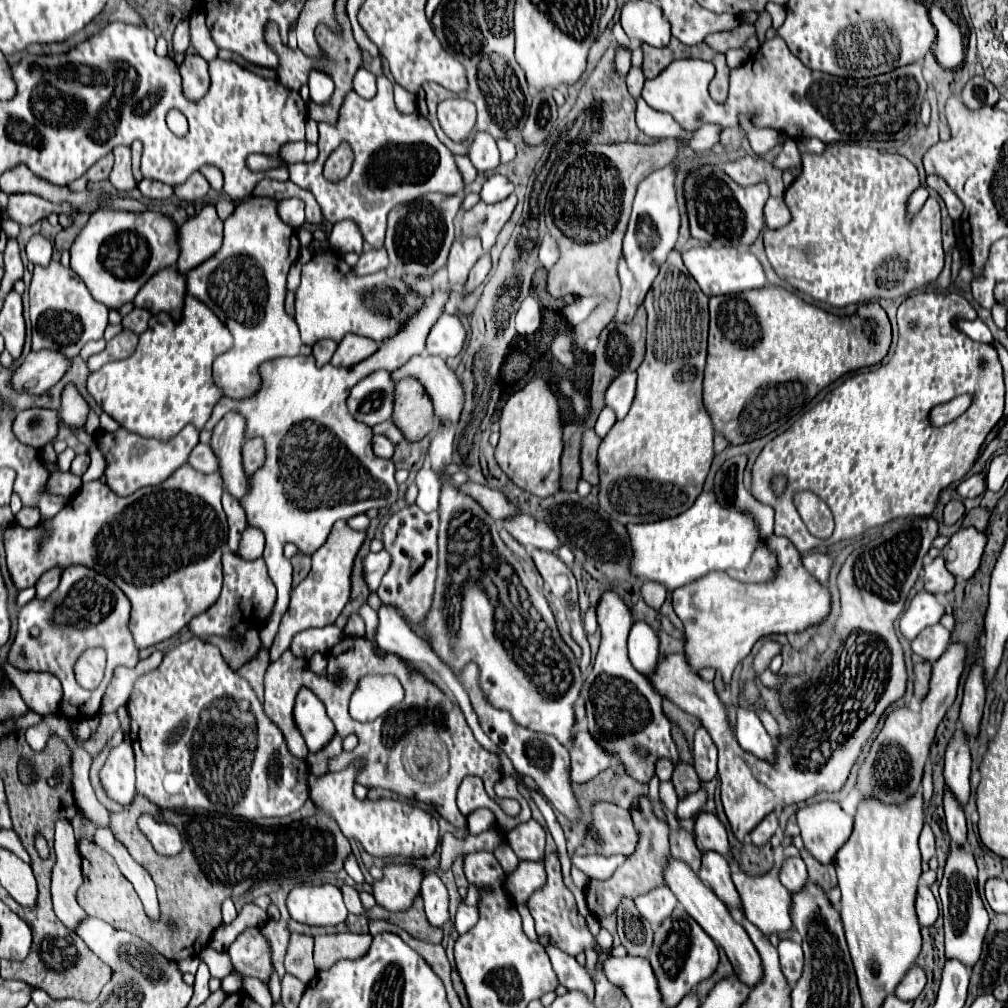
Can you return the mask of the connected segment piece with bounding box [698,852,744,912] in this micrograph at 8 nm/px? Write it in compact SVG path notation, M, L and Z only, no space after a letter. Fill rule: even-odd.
M706 852L702 856L702 870L700 870L700 880L714 890L714 894L728 906L728 908L738 908L740 912L744 912L740 894L736 890L736 886L732 884L730 878L730 866L728 860L716 852Z

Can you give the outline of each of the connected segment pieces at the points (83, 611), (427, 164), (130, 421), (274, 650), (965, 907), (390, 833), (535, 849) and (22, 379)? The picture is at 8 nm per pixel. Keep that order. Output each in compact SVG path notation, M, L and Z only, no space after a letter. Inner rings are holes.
M70 566L62 572L58 588L46 600L32 600L18 612L16 638L10 644L8 662L22 670L50 672L62 682L60 714L68 720L84 720L100 714L102 696L110 682L110 674L116 666L136 666L138 648L134 644L132 632L128 630L130 602L124 592L106 576L94 570L84 570L84 566ZM88 646L104 646L108 652L106 680L96 690L82 688L74 674L74 658L78 658Z
M378 76L376 84L378 94L372 100L364 100L350 90L340 106L338 120L334 124L318 124L320 152L314 162L286 164L286 168L294 184L310 190L316 196L328 222L336 224L340 220L352 220L372 248L382 248L386 214L394 206L414 202L428 192L440 192L446 196L456 194L464 188L464 182L456 168L452 152L438 140L430 122L416 112L398 112L392 98L392 82L386 76ZM342 142L350 144L354 152L352 170L344 180L328 182L322 176L322 166L330 152L336 150Z
M186 294L180 320L174 320L168 312L154 314L148 330L140 334L134 354L92 372L88 390L106 414L140 436L168 440L186 424L202 430L214 402L222 398L222 390L212 382L212 362L230 348L230 330L208 306Z
M336 522L336 526L332 526L326 542L312 554L312 572L290 592L290 606L288 606L286 614L282 616L280 630L269 650L272 662L280 658L286 650L286 646L290 646L292 636L298 634L300 630L324 628L324 626L330 626L336 622L338 614L342 612L342 608L346 606L346 602L350 598L350 572L352 572L356 552L362 546L364 538L366 538L364 532L356 532L356 530L348 528L346 522Z
M952 846L946 860L944 878L940 882L940 898L944 906L944 932L946 932L946 958L960 960L968 970L972 970L980 958L984 936L988 930L988 912L978 894L976 886L976 862L968 848L958 850Z
M355 761L347 769L340 772L326 772L322 776L310 774L310 798L316 806L320 806L330 818L336 820L342 834L346 838L358 840L364 850L372 856L412 856L412 858L428 858L438 844L438 822L430 812L402 804L396 800L356 800L353 787L356 771L361 771L364 764Z
M536 820L518 824L510 832L500 832L500 838L510 844L520 860L542 860L544 858L544 828Z
M54 350L30 352L24 362L12 372L12 388L26 394L44 394L50 390L68 370L70 360L62 358Z

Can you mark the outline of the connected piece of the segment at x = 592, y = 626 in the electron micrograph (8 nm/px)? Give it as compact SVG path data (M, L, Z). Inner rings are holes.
M592 604L588 608L588 612L584 614L584 628L586 628L586 634L594 634L598 630L598 624L596 624L596 604Z

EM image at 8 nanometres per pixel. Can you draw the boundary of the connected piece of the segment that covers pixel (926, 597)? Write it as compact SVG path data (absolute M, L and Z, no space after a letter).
M924 590L914 596L910 606L900 616L898 626L904 638L914 640L924 628L938 624L942 616L944 616L944 604L938 600L936 594Z

